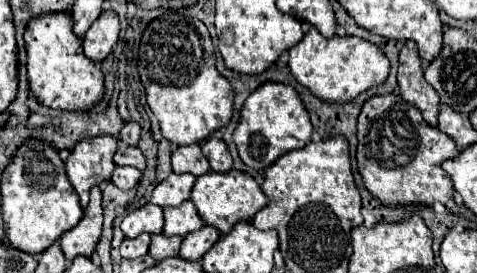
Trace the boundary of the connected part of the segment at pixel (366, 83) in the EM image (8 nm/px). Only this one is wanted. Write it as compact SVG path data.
M311 28L303 40L289 50L289 68L301 86L309 88L313 96L329 104L347 104L361 92L383 84L389 76L389 60L375 44L353 36L335 36L325 40L315 32L315 28Z

